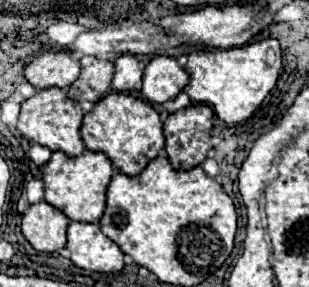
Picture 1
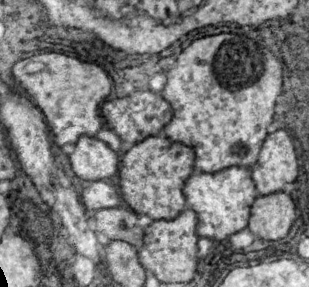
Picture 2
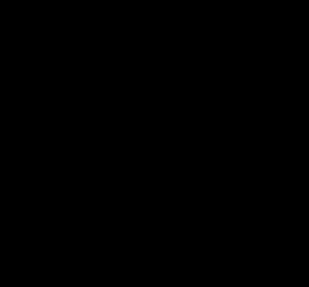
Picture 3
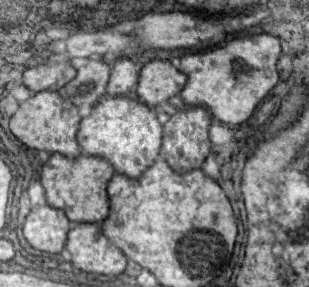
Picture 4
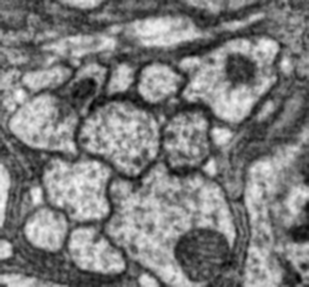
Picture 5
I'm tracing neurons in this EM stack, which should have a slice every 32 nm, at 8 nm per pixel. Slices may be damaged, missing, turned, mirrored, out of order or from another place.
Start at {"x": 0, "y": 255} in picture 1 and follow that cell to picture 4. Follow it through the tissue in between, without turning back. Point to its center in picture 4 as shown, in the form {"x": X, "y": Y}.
{"x": 3, "y": 249}

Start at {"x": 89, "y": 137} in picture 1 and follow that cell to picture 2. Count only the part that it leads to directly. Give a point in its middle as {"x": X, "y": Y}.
{"x": 154, "y": 170}

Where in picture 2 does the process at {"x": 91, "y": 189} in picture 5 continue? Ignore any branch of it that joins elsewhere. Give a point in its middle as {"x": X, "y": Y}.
{"x": 221, "y": 200}

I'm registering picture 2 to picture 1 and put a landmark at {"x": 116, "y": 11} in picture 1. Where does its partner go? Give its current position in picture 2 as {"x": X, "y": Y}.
{"x": 44, "y": 226}

